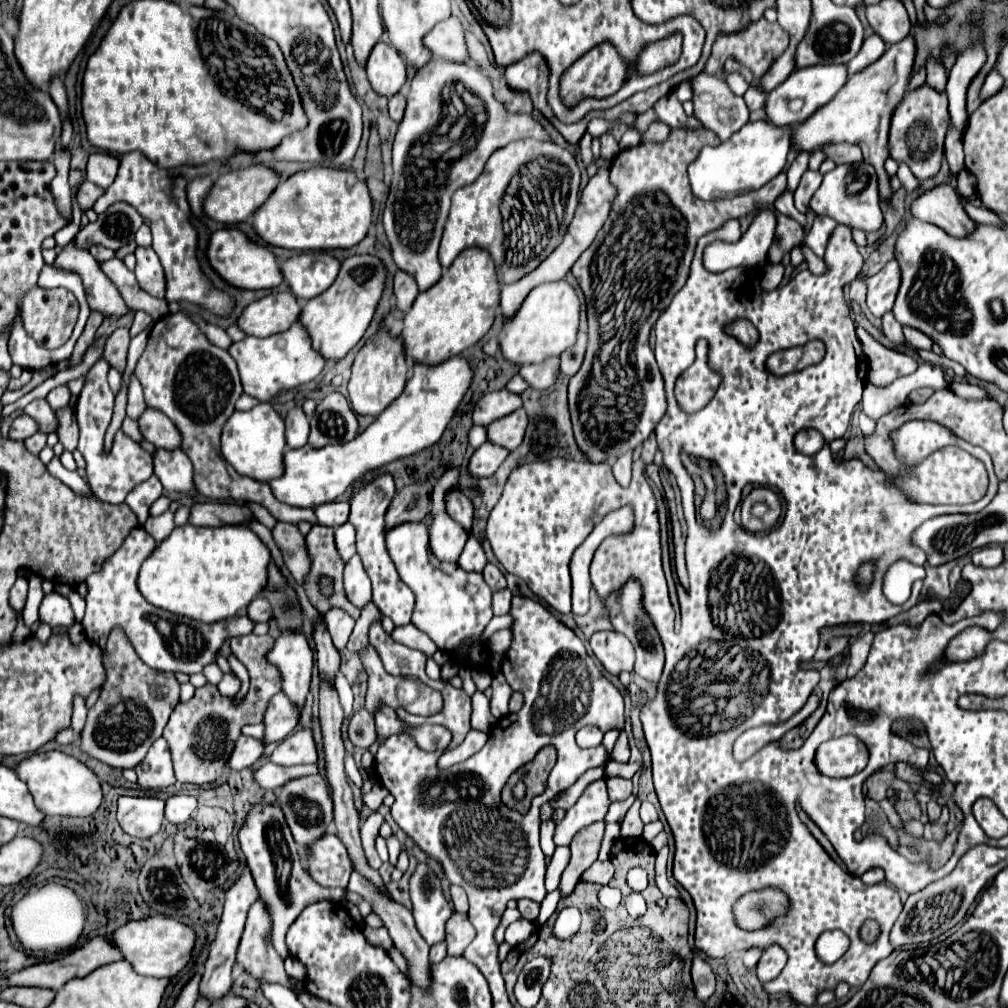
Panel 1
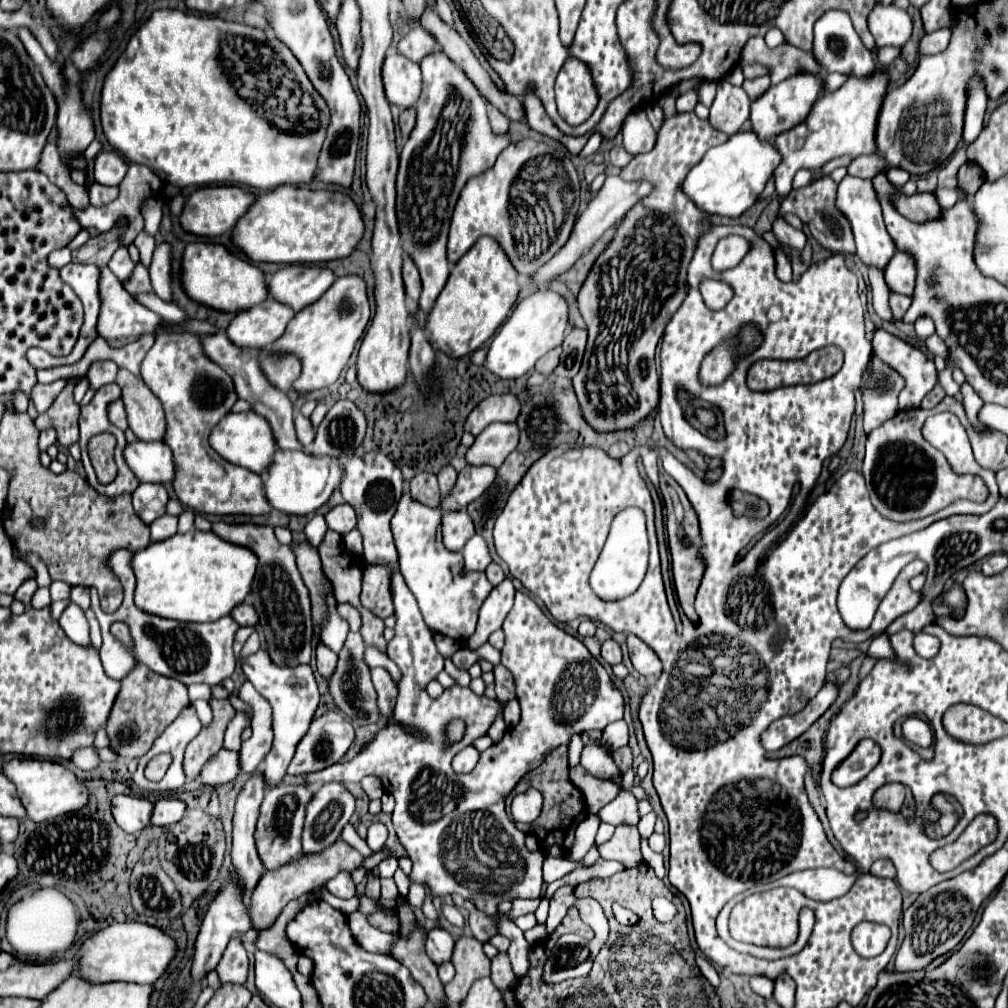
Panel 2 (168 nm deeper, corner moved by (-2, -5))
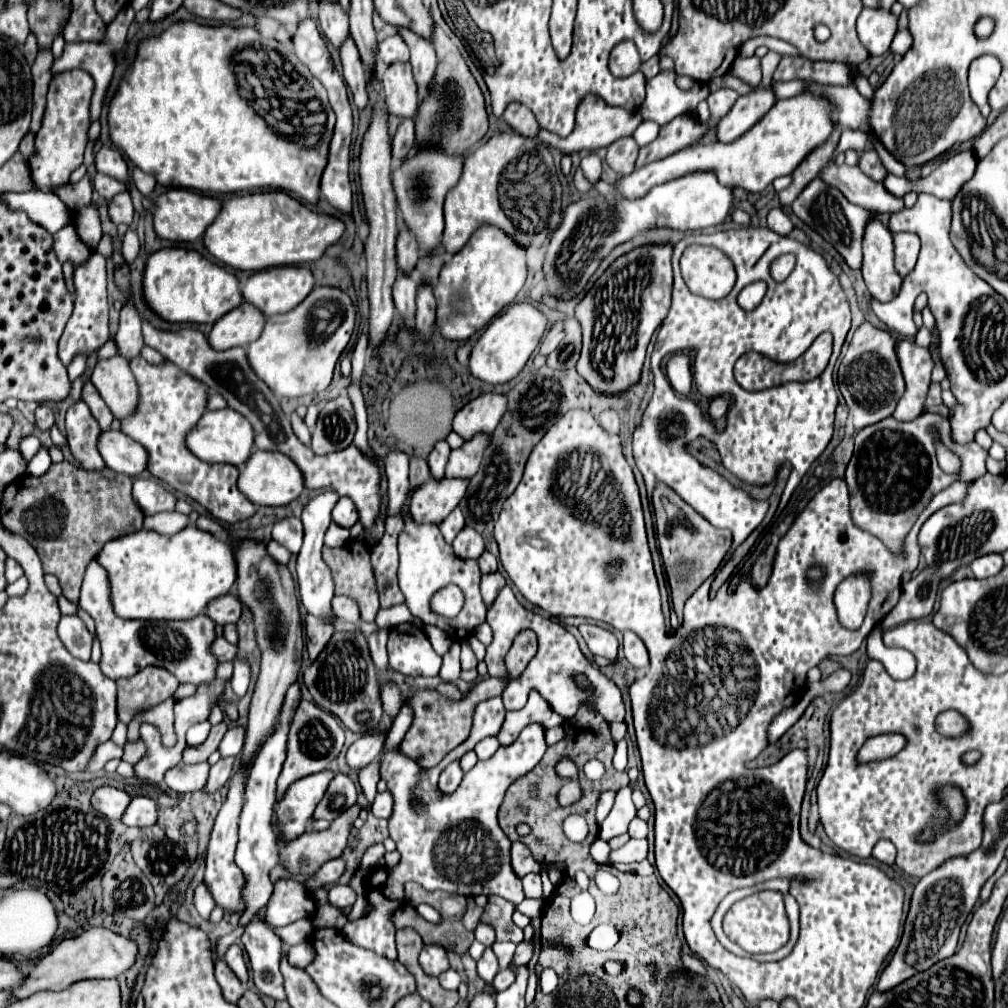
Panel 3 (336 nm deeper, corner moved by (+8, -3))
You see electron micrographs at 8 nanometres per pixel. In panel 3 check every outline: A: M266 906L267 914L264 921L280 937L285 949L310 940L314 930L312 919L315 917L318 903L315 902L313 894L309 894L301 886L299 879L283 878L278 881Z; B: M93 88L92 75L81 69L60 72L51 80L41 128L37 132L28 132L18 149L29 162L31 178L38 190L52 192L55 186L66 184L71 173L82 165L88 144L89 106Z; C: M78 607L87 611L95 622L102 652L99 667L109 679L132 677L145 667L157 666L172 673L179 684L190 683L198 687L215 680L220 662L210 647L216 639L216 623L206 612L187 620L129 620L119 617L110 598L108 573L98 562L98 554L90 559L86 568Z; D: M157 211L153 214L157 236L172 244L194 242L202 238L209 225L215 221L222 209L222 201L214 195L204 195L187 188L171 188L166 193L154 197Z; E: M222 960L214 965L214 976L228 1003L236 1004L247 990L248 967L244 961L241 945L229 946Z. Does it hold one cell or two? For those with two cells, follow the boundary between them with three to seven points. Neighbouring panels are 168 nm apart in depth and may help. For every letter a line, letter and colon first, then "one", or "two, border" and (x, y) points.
A: two, border (311, 920), (300, 919), (294, 923), (273, 928)
B: two, border (36, 132), (33, 146), (30, 160)
C: one
D: one
E: two, border (222, 959), (233, 973), (245, 987)

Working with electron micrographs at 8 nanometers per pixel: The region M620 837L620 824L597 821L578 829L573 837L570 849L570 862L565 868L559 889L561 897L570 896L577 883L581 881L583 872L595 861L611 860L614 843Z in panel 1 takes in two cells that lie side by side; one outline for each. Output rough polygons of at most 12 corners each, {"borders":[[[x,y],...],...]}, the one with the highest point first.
{"borders":[[[605,821],[578,829],[559,889],[570,896],[598,861]],[[606,823],[598,861],[611,860],[620,824]]]}

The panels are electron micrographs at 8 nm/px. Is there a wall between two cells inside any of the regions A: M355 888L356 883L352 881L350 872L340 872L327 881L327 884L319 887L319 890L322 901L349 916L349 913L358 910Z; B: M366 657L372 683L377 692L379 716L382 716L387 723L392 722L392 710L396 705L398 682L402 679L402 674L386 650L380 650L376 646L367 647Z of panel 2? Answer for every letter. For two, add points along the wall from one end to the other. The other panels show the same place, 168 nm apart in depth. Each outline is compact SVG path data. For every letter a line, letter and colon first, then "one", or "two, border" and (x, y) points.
A: two, border (324, 885), (329, 892), (338, 898), (347, 899), (356, 896)
B: two, border (370, 668), (382, 666), (397, 682)

